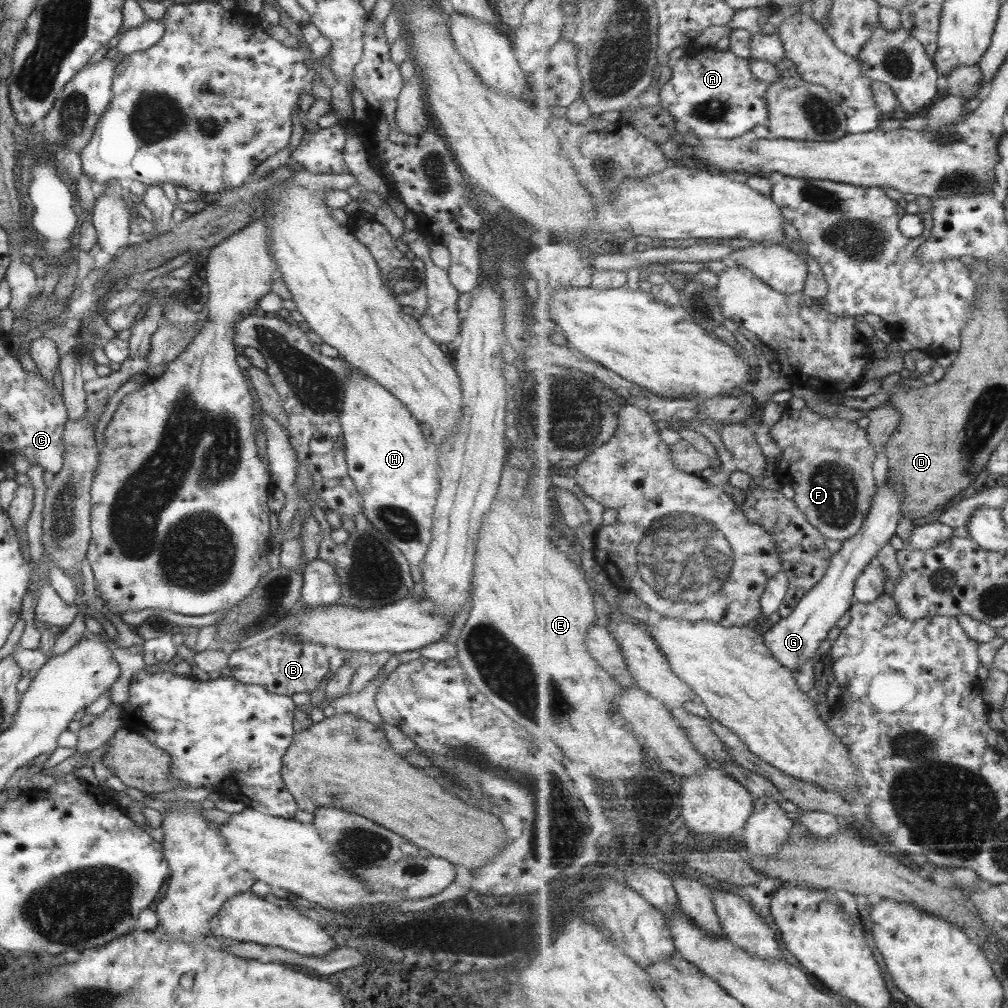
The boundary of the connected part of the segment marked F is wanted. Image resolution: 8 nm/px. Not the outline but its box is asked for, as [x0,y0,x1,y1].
[769,407,879,542]

